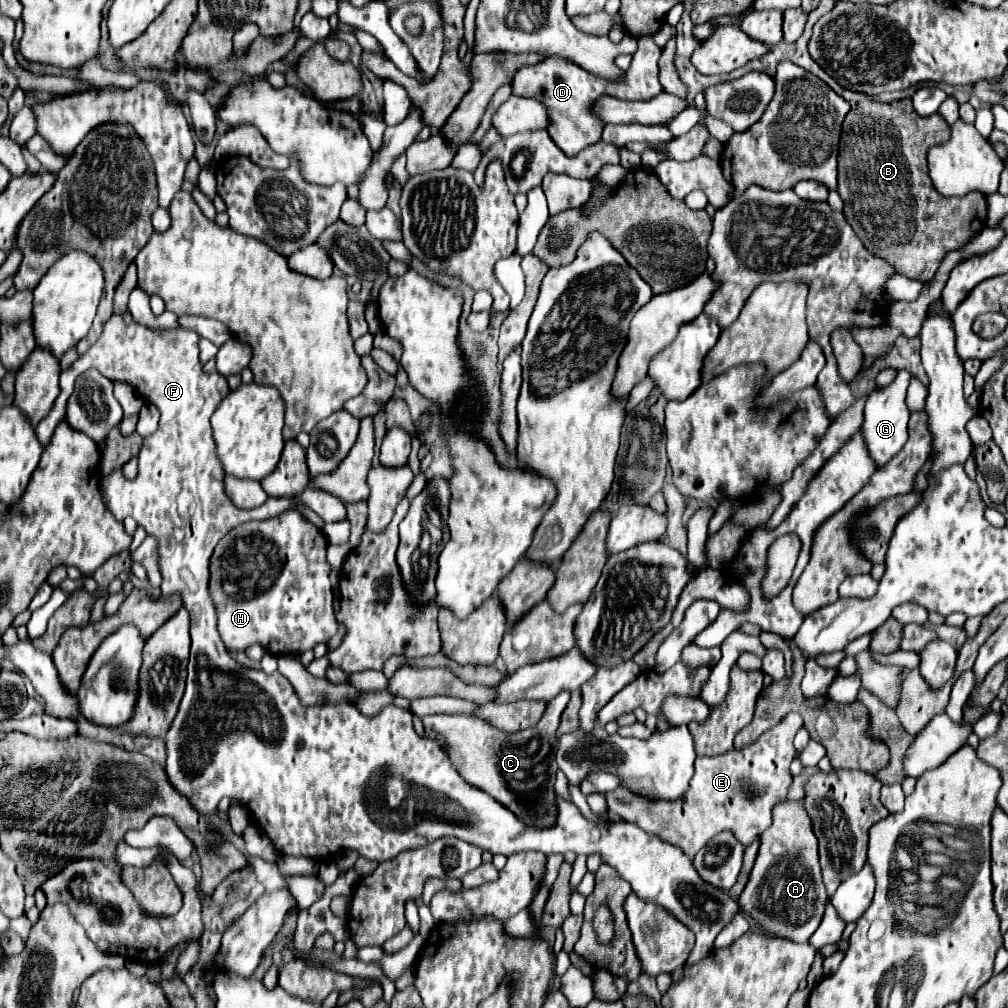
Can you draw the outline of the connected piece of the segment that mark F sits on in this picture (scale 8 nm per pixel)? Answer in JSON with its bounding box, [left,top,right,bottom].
[36,312,738,964]

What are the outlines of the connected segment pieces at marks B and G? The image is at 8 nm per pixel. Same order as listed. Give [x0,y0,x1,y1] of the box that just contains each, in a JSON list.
[[838,100,986,280],[862,370,910,466]]

